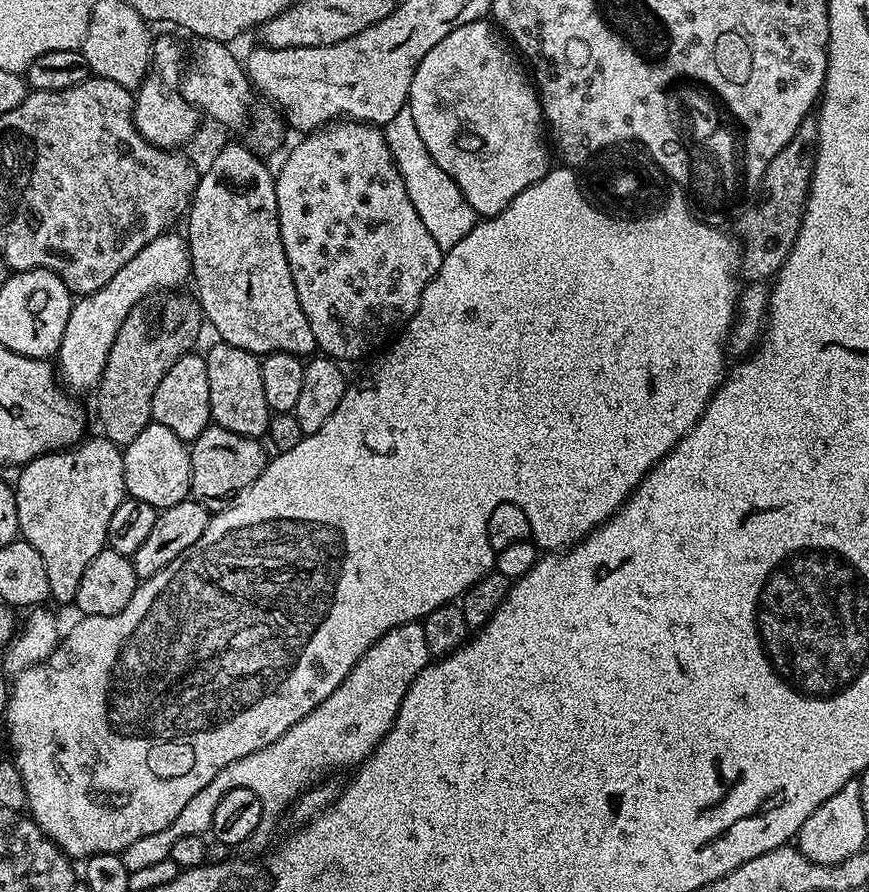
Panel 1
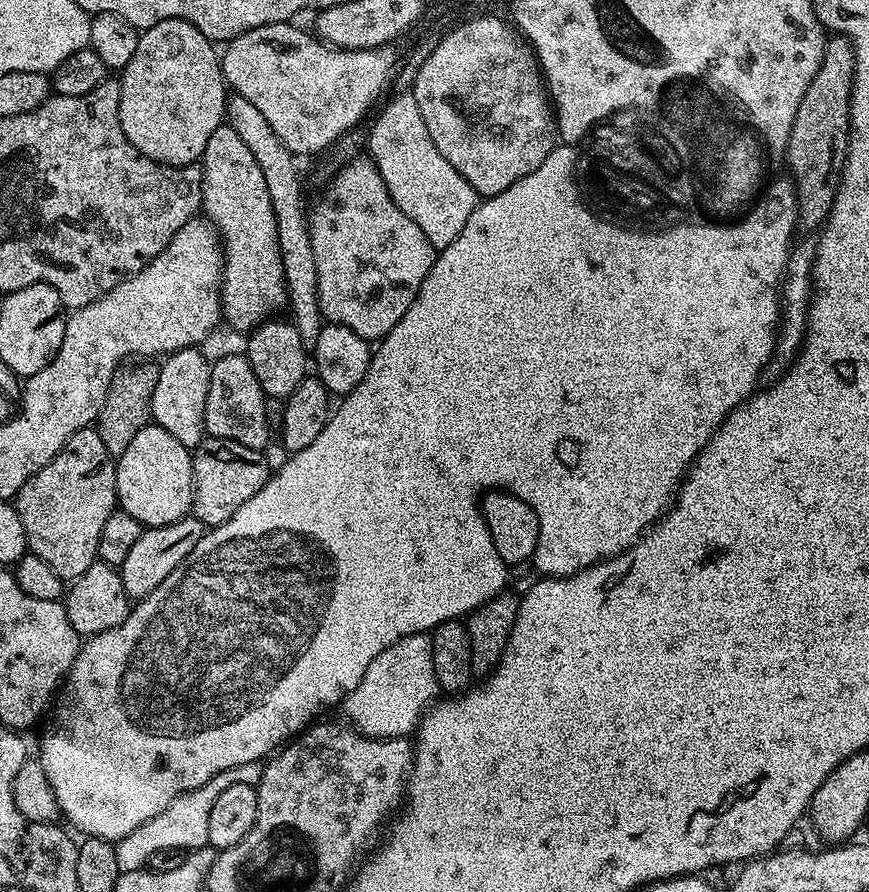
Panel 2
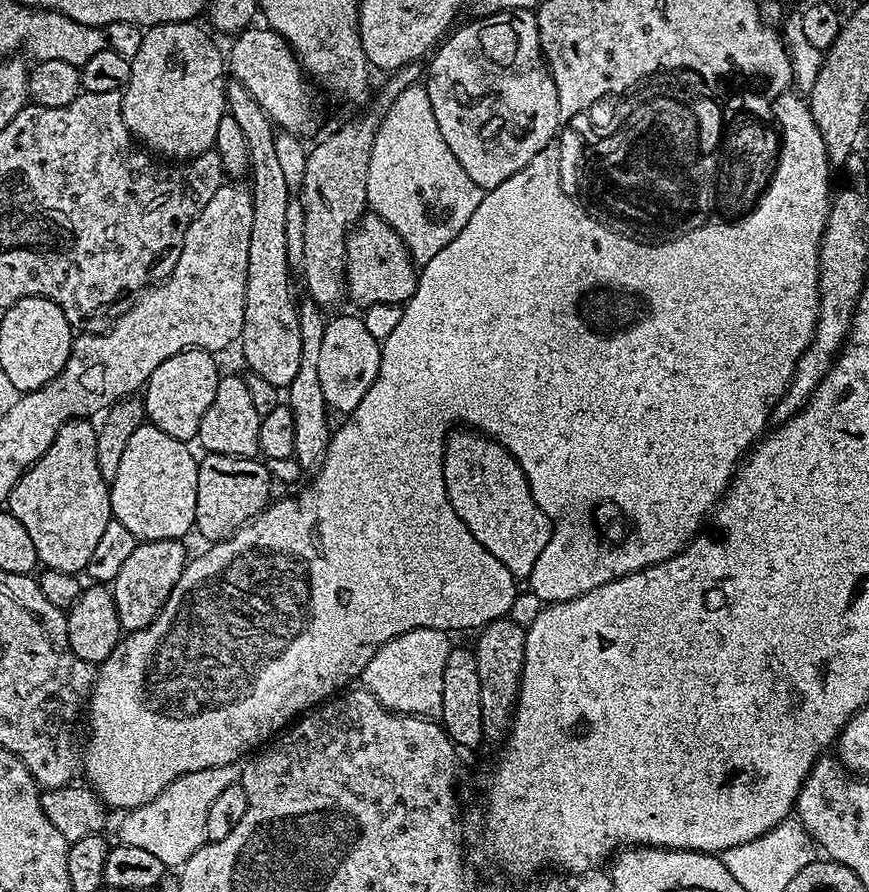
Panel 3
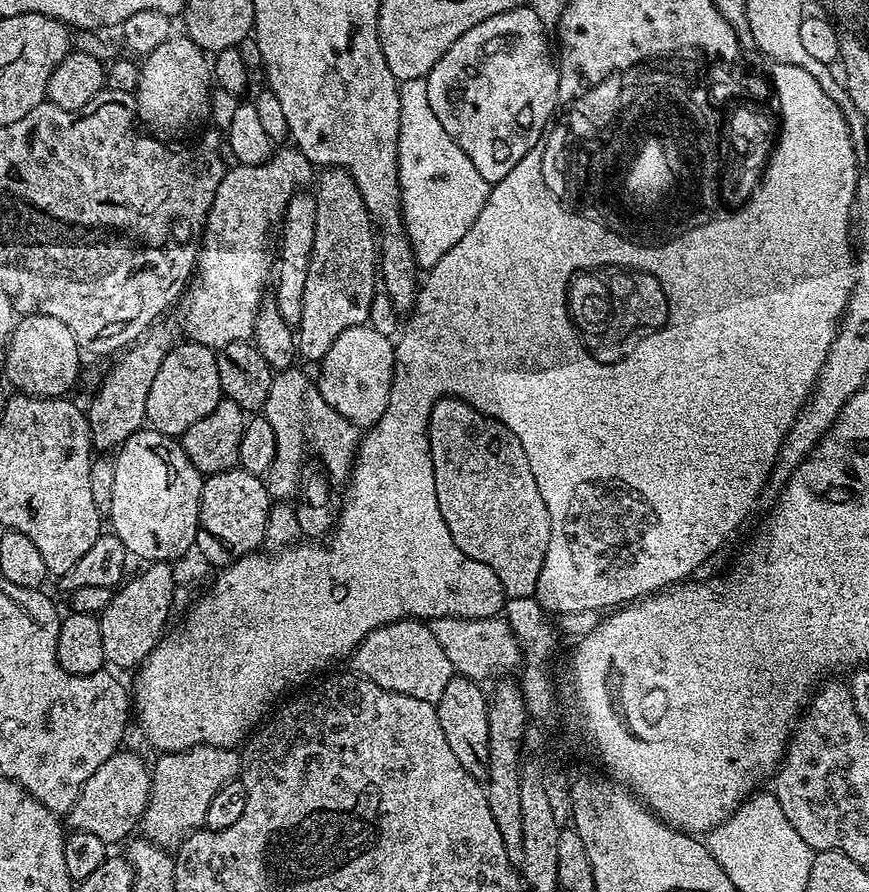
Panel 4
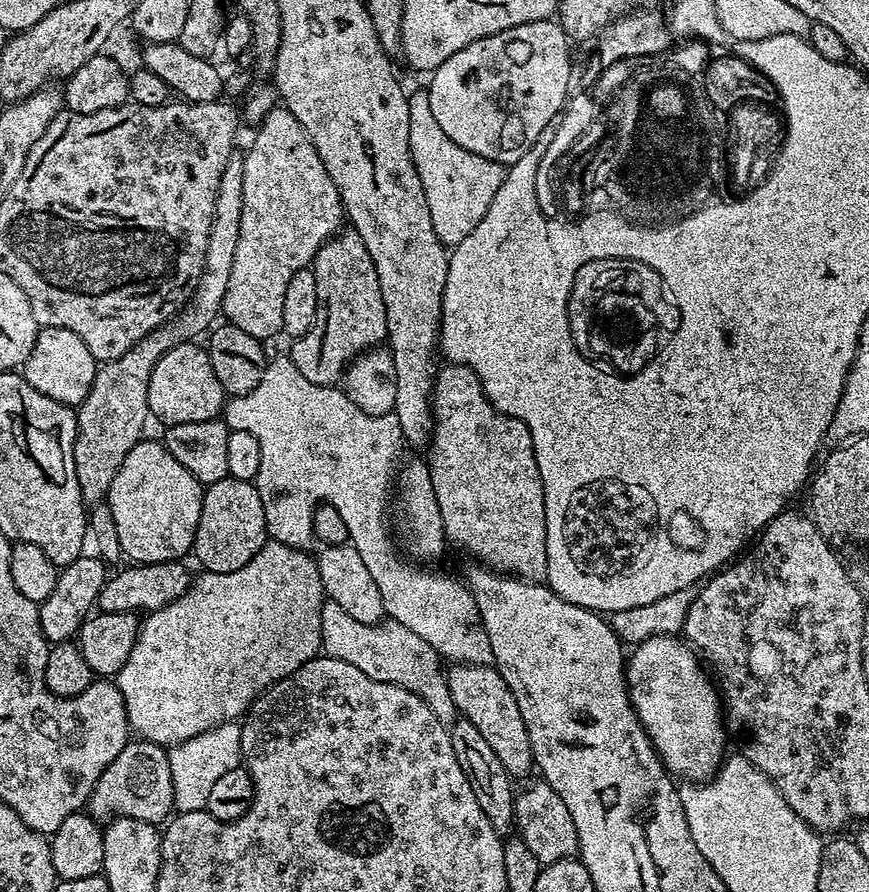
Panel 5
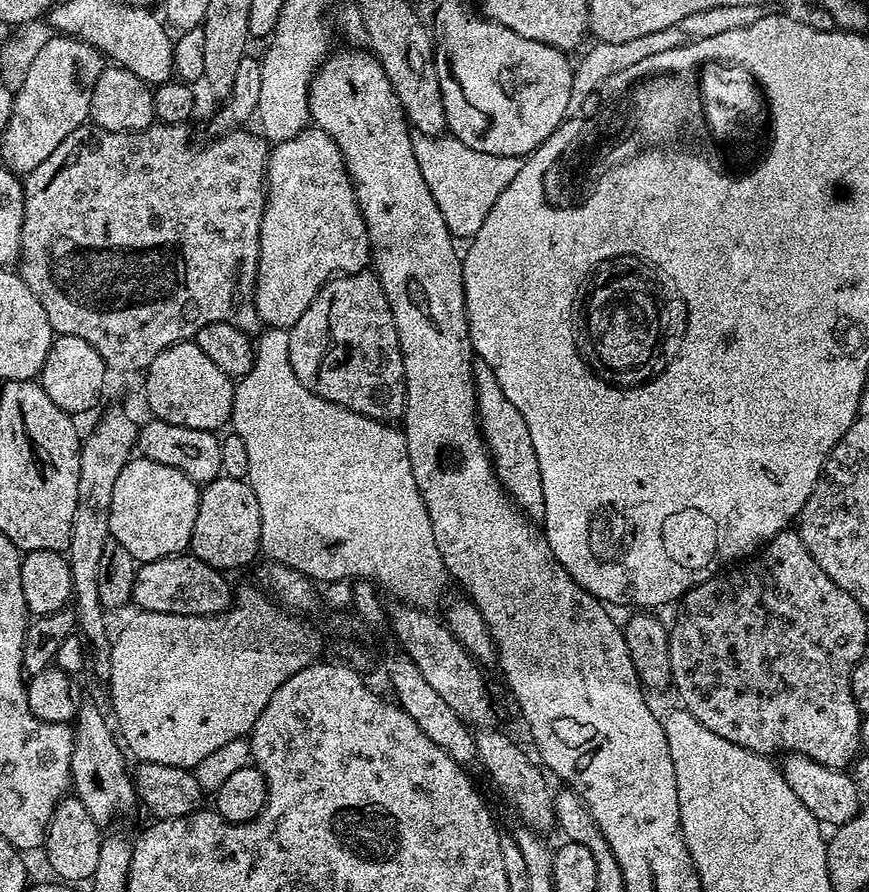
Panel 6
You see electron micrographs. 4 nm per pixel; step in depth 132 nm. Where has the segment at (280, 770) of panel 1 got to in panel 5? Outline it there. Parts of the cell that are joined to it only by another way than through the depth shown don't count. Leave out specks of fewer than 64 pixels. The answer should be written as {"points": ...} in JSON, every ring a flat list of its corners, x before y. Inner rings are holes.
{"points":[[325,599,320,646,323,655,350,662,350,666,362,670,366,678,374,678,374,682,386,682,410,690,410,694,422,698,422,702,438,714,438,722,449,726,456,723,458,713,454,698,450,698,445,661,436,653,434,646,430,646,430,642,424,641,419,634,413,634,408,627,387,618,378,624,358,622,350,618,338,602],[229,722,214,726,186,742,171,745,167,749,170,776,174,778,174,808,177,813,200,814,205,811,210,789,218,783,218,778,222,778,222,774,227,774,229,770,241,767,241,742,240,724]]}

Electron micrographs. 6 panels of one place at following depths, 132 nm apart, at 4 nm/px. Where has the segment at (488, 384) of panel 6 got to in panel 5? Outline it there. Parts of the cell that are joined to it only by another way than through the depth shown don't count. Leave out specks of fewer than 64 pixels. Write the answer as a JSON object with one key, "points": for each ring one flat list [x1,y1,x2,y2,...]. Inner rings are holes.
{"points":[[445,363,437,371,432,381,432,430,430,439,426,445,426,467,430,474,430,482,434,486,434,498,438,498,438,510,442,514,442,526,449,545,457,544,464,552,473,556,473,561,479,562,483,567,490,568,494,572,515,576,529,582,544,582,548,579,548,559,546,558,546,502,542,490,542,478,538,474,538,458,534,458,534,438,530,438,530,430,526,422,522,422,513,416,507,416,505,412,499,412,492,402,484,396,484,387,465,364]]}

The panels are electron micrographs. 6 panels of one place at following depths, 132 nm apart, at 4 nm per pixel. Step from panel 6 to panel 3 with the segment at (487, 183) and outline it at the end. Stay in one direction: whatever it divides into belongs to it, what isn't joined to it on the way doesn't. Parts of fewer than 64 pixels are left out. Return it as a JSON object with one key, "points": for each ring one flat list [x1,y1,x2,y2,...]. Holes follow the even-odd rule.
{"points":[[420,82,406,86,406,90,402,90,402,94,398,94,398,98,394,98,394,106,390,106,390,110,386,110,386,118,382,118,382,126,378,126,378,134,374,138,374,146,370,150,370,170,366,174,368,208,375,215,383,218,400,235,402,242,406,242,413,260,417,265,423,266,426,262,430,262,430,258,434,258,434,254,438,254,438,250,450,246,450,242,454,242,454,238,458,238,458,234,462,234,462,230,466,230,466,222,470,222,474,210,478,210,478,202,482,202,484,193,485,189,480,188,478,182,474,182,474,178,470,178,470,174,466,174,466,170,462,170,458,158,454,158,450,146,446,146,446,138,442,138,442,130,438,130,438,118,434,118,434,106,430,106,430,94,427,87]]}

